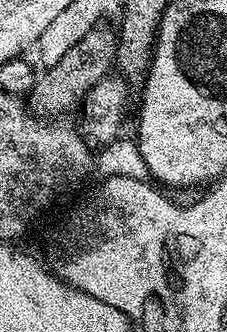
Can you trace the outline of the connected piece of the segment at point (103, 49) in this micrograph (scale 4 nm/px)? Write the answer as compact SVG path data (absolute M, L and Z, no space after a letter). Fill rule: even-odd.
M109 26L92 28L80 42L75 42L55 66L44 69L34 79L33 89L27 93L27 104L38 117L61 118L73 107L80 105L85 96L104 76L110 75L117 59L118 33L109 29ZM42 75L42 76L41 76Z

